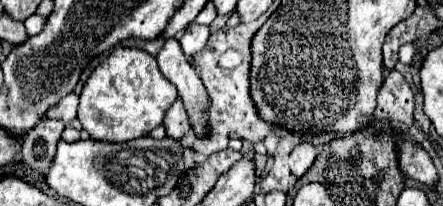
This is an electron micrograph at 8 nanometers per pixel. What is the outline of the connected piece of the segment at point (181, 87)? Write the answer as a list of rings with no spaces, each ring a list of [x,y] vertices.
[[[170,38],[162,46],[162,50],[156,56],[160,72],[164,78],[168,78],[176,88],[178,96],[184,100],[184,106],[190,116],[192,130],[196,138],[204,140],[208,138],[208,106],[210,106],[210,96],[192,68],[192,64],[186,60],[186,56],[180,52],[178,40]]]

